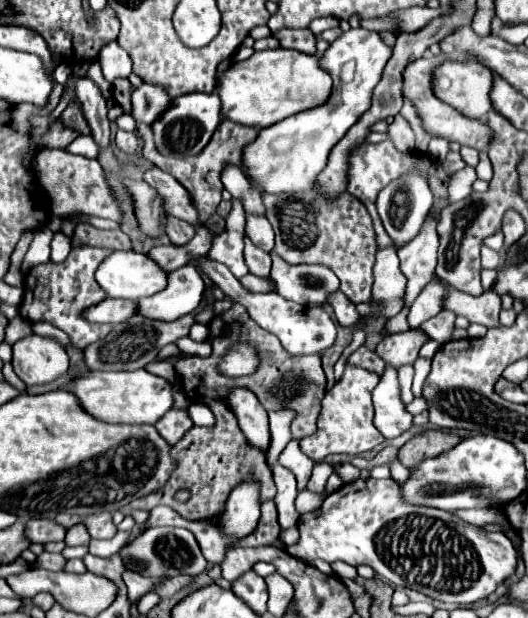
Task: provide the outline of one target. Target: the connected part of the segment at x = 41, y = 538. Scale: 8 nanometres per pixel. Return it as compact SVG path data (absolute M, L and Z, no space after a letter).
M27 520L25 524L25 538L31 544L47 544L47 542L61 542L65 538L65 528L57 526L53 520Z

